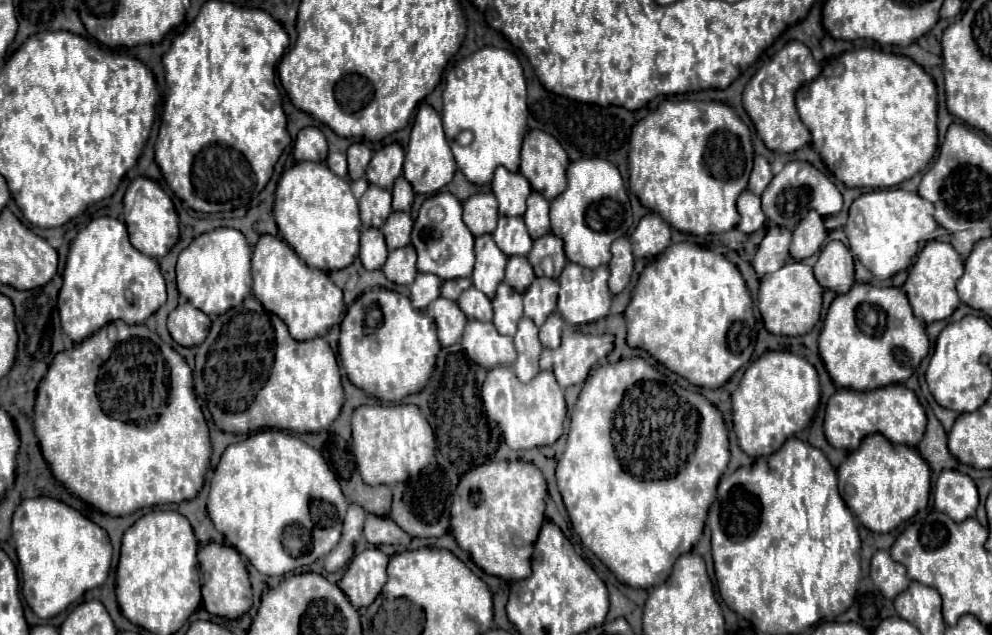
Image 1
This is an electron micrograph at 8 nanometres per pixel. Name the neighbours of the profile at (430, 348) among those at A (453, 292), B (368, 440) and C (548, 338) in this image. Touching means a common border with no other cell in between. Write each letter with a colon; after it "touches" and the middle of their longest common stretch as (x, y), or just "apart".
A: apart
B: touches (390, 403)
C: apart

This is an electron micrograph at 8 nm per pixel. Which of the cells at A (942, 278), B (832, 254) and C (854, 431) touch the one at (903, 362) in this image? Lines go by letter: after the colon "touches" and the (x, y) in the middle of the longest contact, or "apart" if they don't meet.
A: touches (911, 307)
B: touches (848, 290)
C: touches (871, 389)

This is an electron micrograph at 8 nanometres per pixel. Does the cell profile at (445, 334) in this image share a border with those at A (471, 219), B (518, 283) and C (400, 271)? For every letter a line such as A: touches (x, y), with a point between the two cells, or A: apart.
A: apart
B: apart
C: apart

